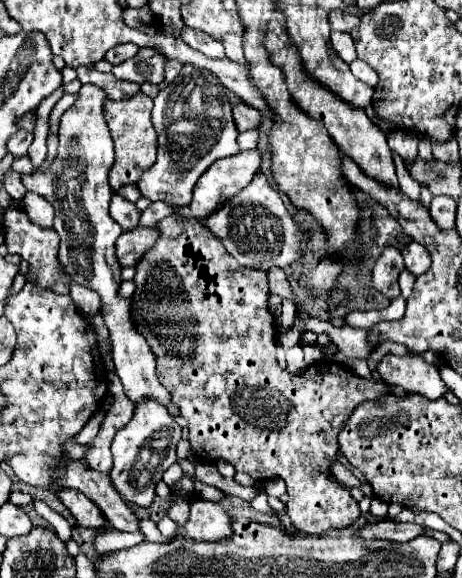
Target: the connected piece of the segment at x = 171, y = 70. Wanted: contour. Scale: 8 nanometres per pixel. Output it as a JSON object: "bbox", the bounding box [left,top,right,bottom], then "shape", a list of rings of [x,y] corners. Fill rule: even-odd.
{"bbox":[164,57,182,83],"shape":[[[164,57],[164,67],[166,67],[166,71],[164,71],[166,83],[172,83],[172,81],[178,77],[180,69],[182,69],[180,61],[172,61],[172,59],[168,59],[168,57]]]}

